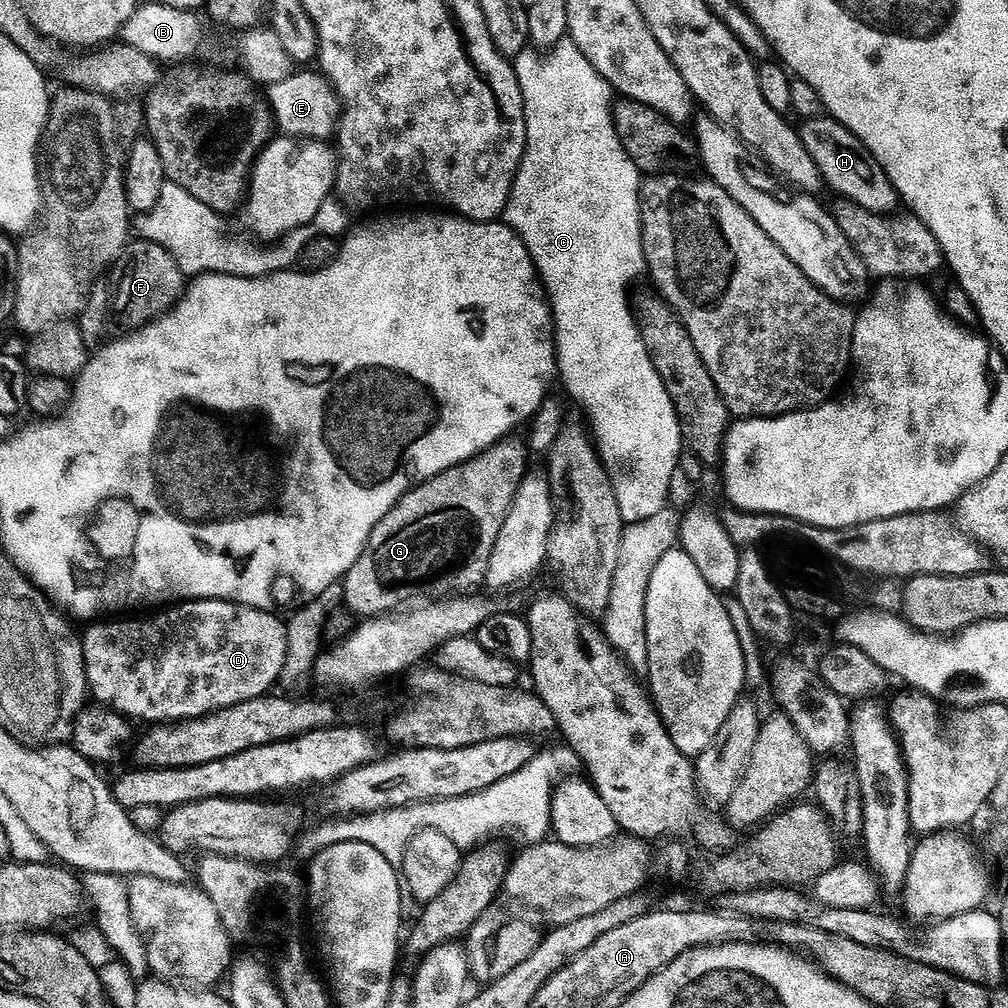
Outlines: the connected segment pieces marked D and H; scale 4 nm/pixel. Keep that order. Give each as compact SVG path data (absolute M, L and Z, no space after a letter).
M189 600L177 603L175 606L165 607L155 614L148 614L144 621L128 620L132 618L108 618L103 622L91 625L88 633L83 633L84 665L86 666L86 678L91 695L96 695L97 705L112 708L125 718L136 720L148 720L147 722L175 722L178 720L193 720L199 716L209 716L230 706L238 706L242 702L250 702L259 696L269 695L272 687L277 687L282 670L286 666L286 654L288 653L288 624L280 621L277 613L258 610L250 606L235 604L229 600Z
M825 114L803 121L798 131L800 140L804 143L803 152L814 158L815 171L837 192L837 197L871 212L888 214L895 209L892 207L898 204L898 197L890 178L886 178L882 166L878 166L878 162L872 157L871 150L849 128Z

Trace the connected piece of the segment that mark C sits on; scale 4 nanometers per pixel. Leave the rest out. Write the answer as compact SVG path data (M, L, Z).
M571 38L559 40L551 48L544 51L525 50L521 52L519 56L515 57L514 67L524 99L526 150L520 163L520 169L516 172L516 181L512 183L512 193L508 199L508 209L504 211L503 219L509 228L514 229L520 235L520 241L524 243L534 262L536 275L539 276L548 302L552 306L552 319L556 326L558 376L562 384L564 380L569 394L589 412L587 423L590 425L590 432L594 437L594 443L599 451L604 469L612 478L614 494L618 498L618 514L622 514L625 525L634 522L646 522L646 518L654 518L654 514L669 507L668 495L672 492L672 475L675 477L680 467L682 437L678 414L674 410L674 402L670 402L670 394L666 394L666 386L662 386L662 378L658 378L658 370L654 370L654 362L650 362L650 354L646 354L646 346L642 342L640 331L636 325L636 318L632 315L630 307L628 283L638 279L642 274L645 275L646 272L644 243L640 229L642 173L630 158L630 154L626 154L626 150L616 133L616 127L612 121L614 90L601 78L598 70L594 70L594 66L590 66L590 62L582 54L582 50L578 50L578 46Z

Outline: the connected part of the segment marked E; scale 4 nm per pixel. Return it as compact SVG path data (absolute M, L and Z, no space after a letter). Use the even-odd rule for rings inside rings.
M308 70L293 71L282 82L271 85L267 89L266 100L271 107L275 127L283 135L327 141L337 135L342 101L327 76L316 70L304 71Z

